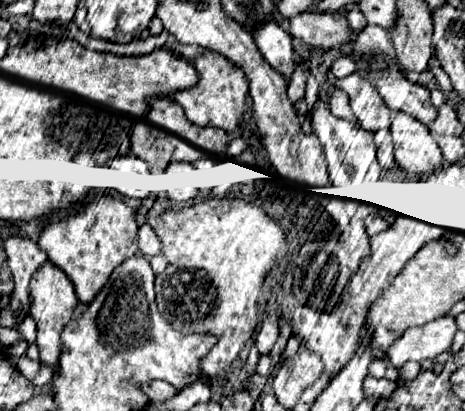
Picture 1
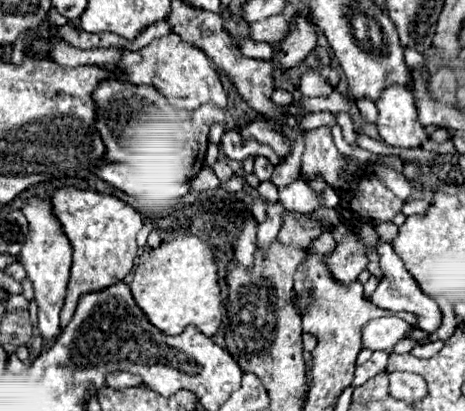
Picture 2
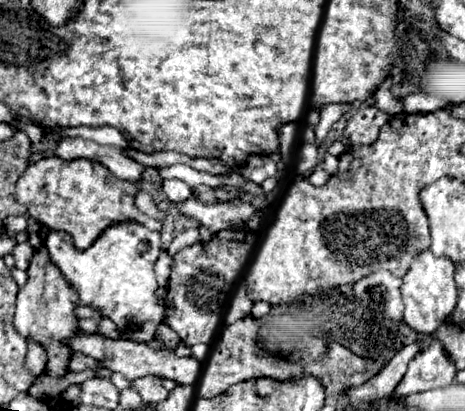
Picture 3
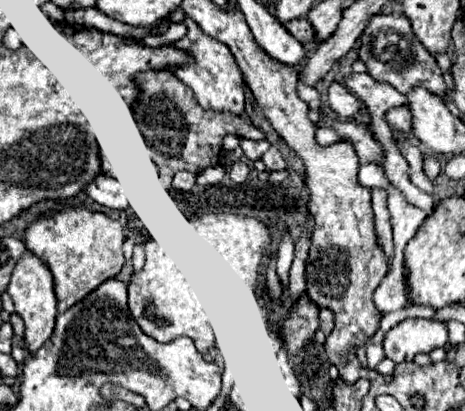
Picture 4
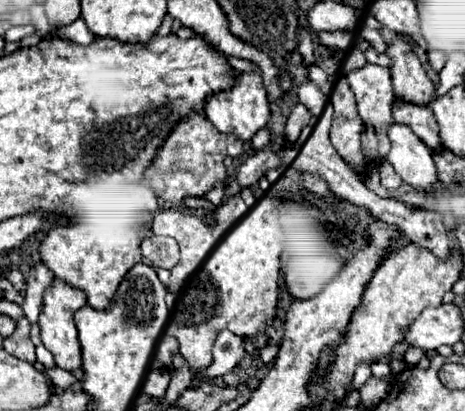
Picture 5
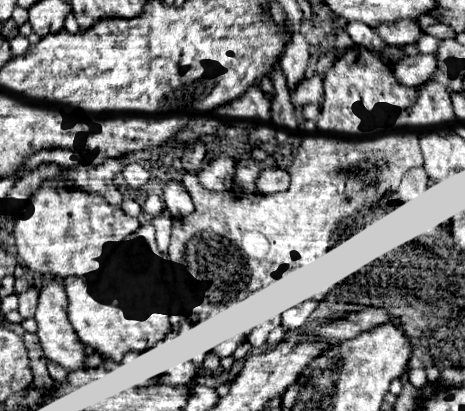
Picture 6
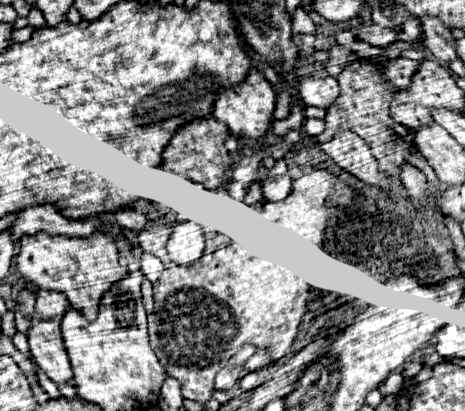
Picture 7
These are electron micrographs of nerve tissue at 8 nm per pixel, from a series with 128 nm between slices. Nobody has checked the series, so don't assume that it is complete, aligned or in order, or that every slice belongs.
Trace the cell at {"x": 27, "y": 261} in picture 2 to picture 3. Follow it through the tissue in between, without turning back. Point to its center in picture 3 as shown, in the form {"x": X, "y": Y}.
{"x": 44, "y": 306}

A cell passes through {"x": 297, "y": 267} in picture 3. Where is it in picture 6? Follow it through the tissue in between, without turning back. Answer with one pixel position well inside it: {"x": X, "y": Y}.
{"x": 249, "y": 241}

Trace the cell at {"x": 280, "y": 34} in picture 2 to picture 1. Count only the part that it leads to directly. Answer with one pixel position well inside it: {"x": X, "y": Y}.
{"x": 327, "y": 31}

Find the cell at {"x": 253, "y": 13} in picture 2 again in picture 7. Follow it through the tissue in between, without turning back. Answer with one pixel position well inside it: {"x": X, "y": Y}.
{"x": 340, "y": 5}

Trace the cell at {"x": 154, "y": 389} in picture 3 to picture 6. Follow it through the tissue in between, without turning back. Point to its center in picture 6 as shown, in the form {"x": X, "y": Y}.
{"x": 201, "y": 399}

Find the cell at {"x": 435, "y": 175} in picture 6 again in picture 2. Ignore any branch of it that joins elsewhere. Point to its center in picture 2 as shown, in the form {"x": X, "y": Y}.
{"x": 398, "y": 124}

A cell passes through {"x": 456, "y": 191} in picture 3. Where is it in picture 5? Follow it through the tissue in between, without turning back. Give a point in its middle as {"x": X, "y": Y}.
{"x": 410, "y": 83}

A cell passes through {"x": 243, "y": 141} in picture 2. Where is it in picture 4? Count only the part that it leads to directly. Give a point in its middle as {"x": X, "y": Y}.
{"x": 252, "y": 148}

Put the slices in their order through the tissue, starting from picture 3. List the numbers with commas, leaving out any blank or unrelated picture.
3, 6, 7, 5, 1, 4, 2

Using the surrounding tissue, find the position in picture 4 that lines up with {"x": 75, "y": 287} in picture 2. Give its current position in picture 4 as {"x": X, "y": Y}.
{"x": 59, "y": 300}

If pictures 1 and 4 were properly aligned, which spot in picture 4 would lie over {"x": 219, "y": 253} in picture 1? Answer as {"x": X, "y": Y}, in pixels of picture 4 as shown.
{"x": 231, "y": 252}

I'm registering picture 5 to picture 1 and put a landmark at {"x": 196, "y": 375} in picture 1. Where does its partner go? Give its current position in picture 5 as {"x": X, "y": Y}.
{"x": 181, "y": 364}

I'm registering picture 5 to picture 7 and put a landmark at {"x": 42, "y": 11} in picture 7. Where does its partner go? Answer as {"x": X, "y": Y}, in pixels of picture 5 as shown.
{"x": 46, "y": 21}

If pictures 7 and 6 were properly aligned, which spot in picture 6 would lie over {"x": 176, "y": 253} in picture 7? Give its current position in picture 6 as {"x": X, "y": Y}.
{"x": 174, "y": 199}

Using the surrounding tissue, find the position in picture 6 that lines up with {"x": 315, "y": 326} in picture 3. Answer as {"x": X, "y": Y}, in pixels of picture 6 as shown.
{"x": 373, "y": 292}

